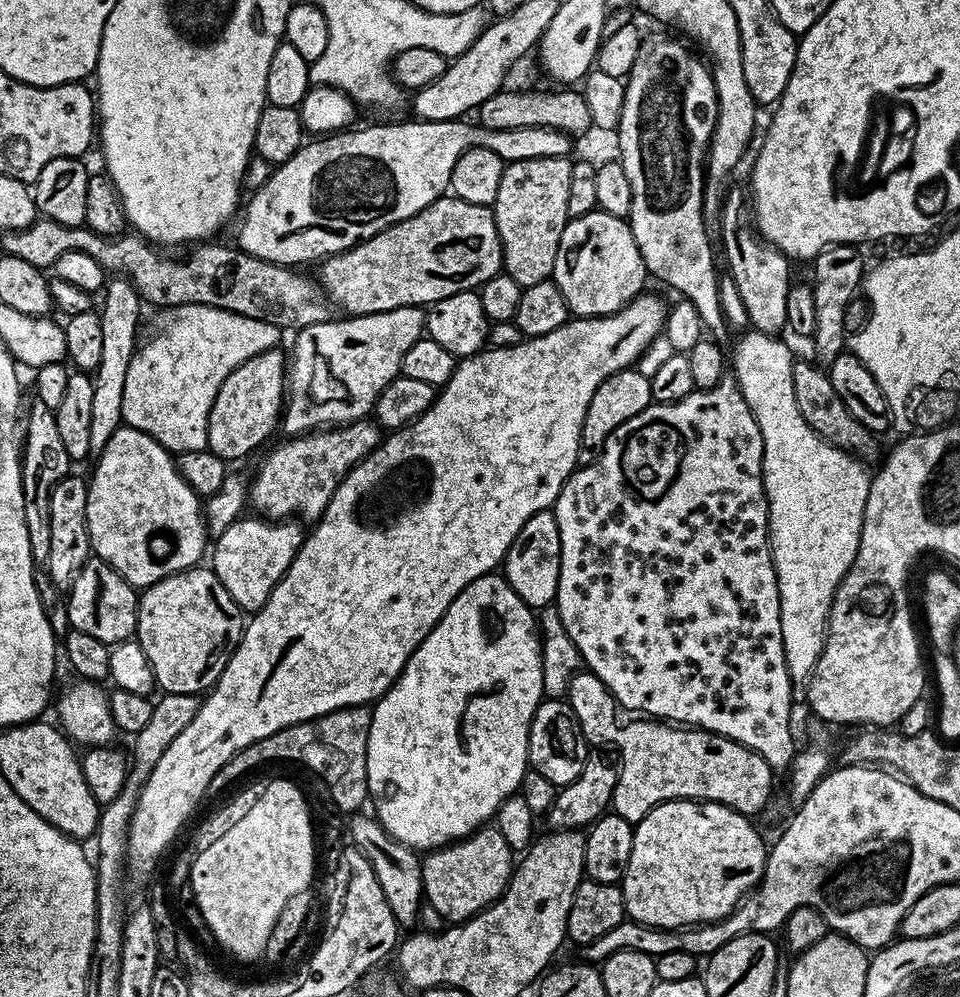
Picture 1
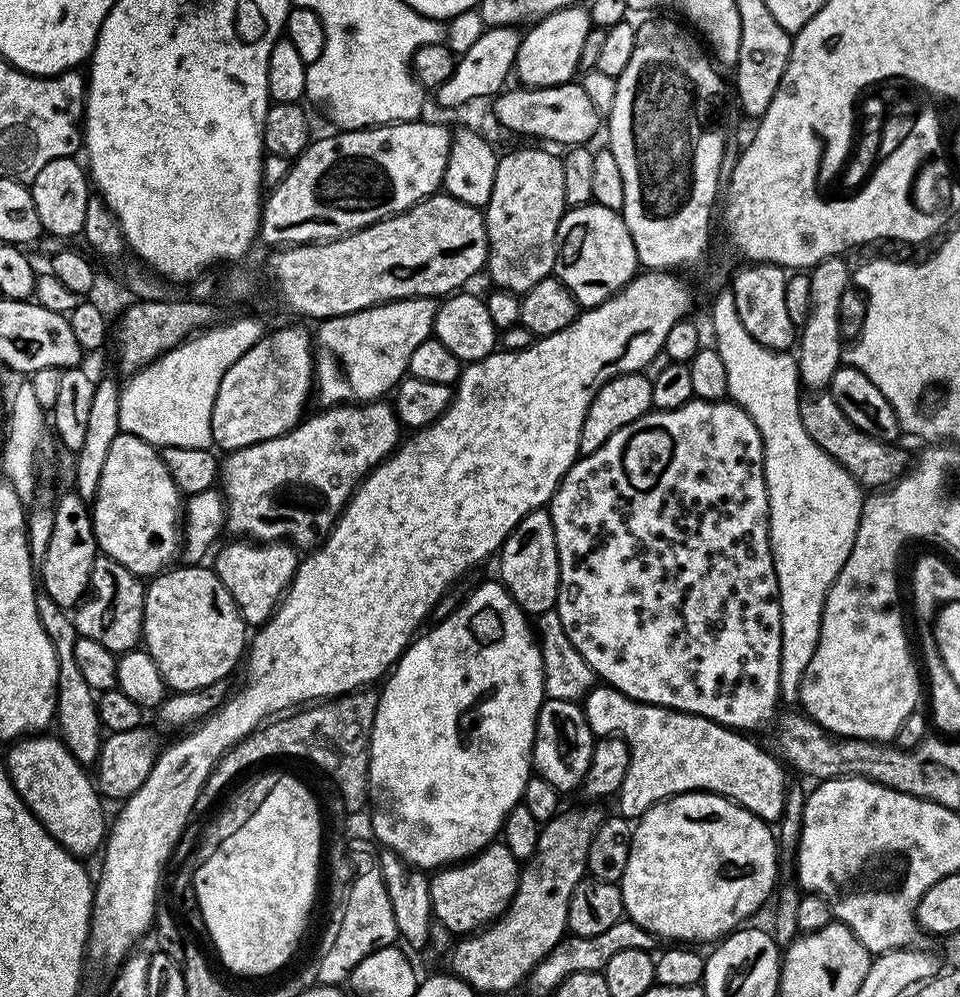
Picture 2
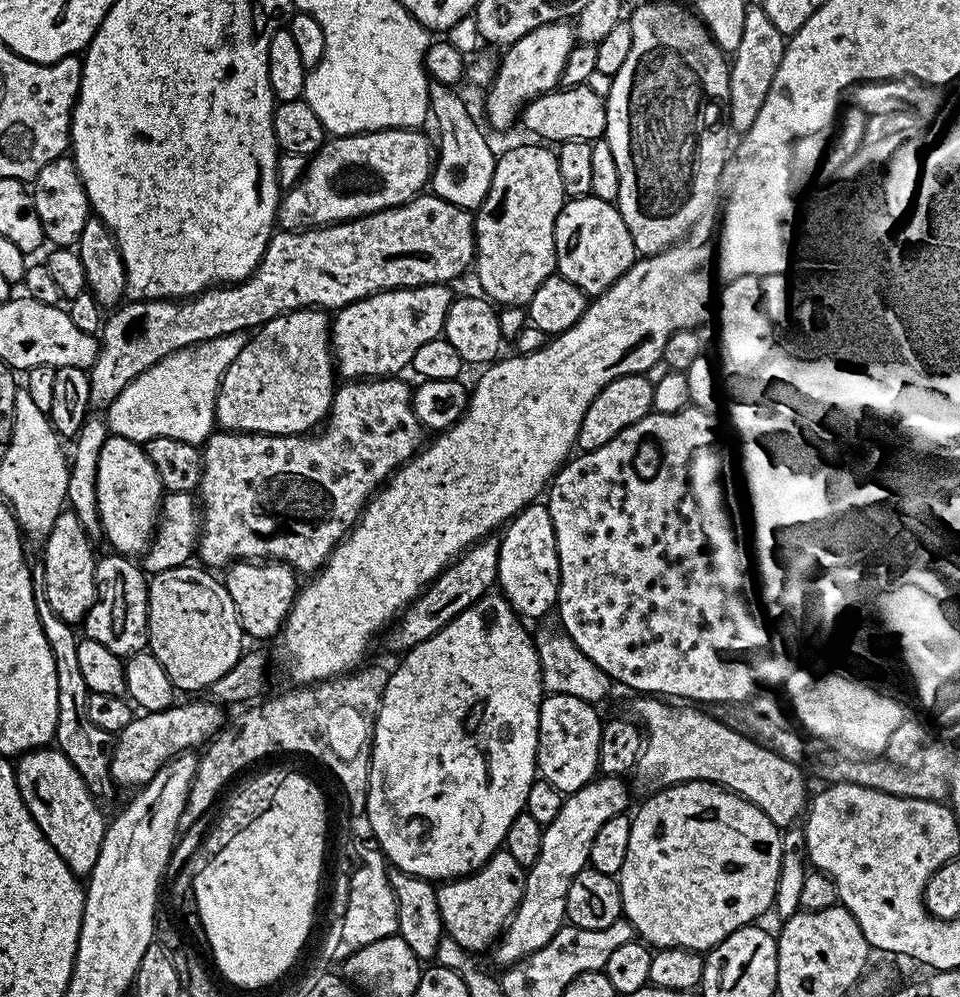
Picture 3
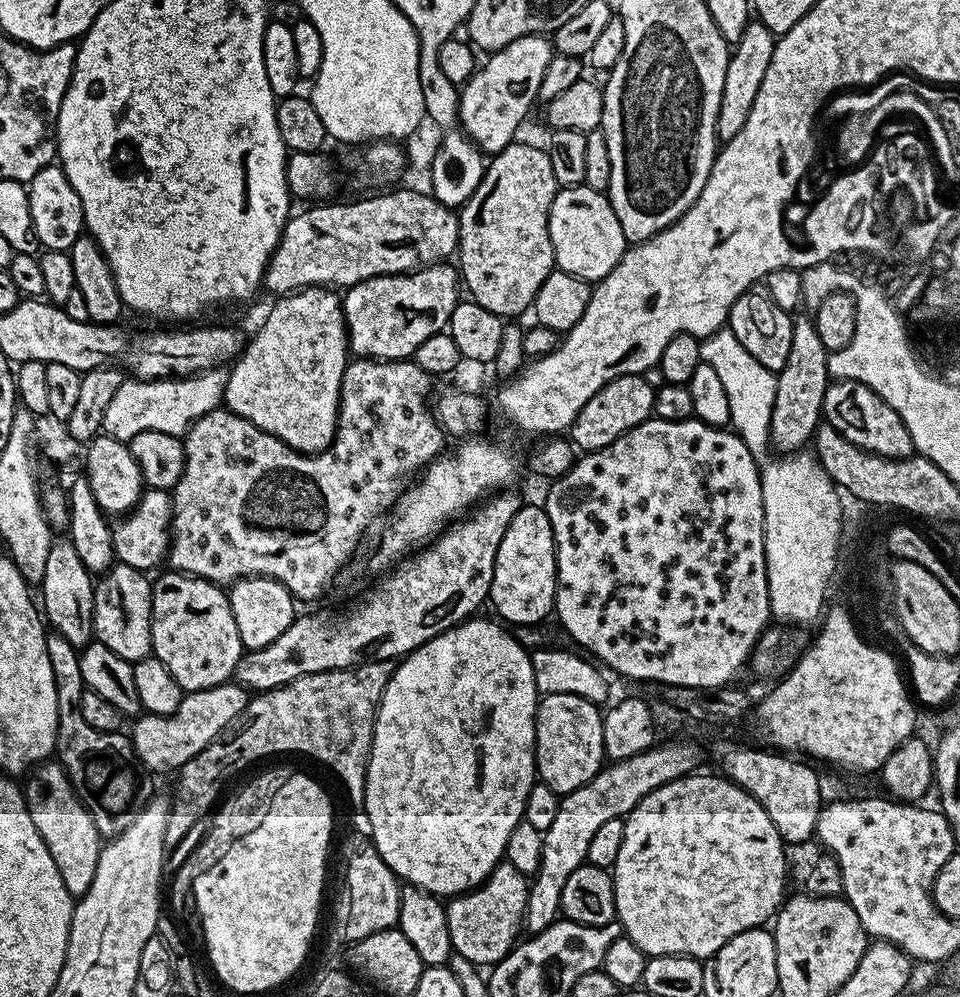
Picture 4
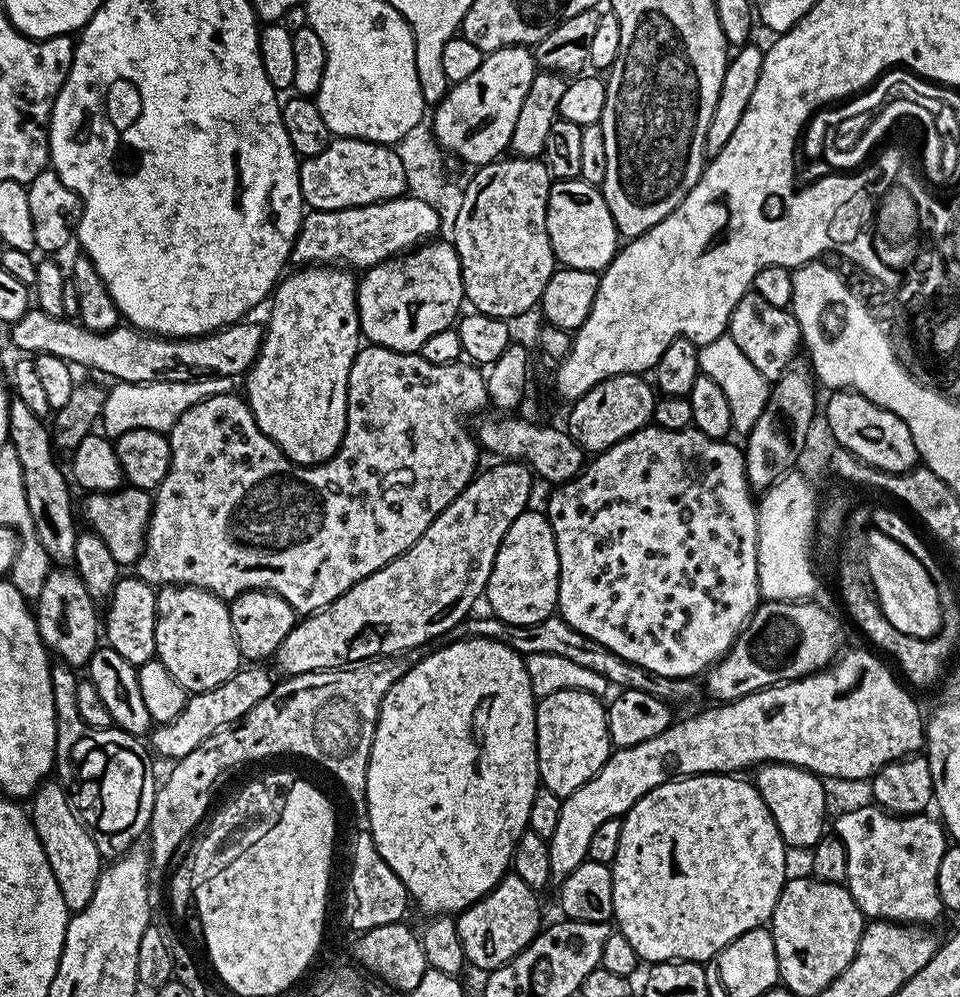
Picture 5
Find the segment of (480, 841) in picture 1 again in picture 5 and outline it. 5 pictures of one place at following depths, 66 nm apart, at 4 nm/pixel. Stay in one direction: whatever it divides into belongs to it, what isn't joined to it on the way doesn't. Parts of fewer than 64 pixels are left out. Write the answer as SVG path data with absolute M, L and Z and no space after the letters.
M509 874L500 879L498 886L494 886L494 890L490 890L481 900L474 902L459 913L455 917L455 922L458 926L458 938L462 940L465 961L471 967L473 964L476 968L491 970L501 968L503 964L514 959L542 931L540 904L536 901L536 896L537 893L530 886L526 886L526 882L522 882L522 878Z

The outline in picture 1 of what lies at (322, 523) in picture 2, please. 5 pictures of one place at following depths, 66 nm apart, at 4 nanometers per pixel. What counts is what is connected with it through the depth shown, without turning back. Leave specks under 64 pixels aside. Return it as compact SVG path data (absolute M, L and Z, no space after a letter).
M371 419L356 420L352 424L342 424L339 428L317 430L303 436L293 436L285 439L285 444L280 444L256 468L256 477L253 475L248 490L250 508L257 517L279 522L289 518L297 521L319 521L320 515L326 510L330 498L334 498L334 490L344 481L344 475L355 464L372 455L372 451L379 446L382 439L382 429L379 424Z

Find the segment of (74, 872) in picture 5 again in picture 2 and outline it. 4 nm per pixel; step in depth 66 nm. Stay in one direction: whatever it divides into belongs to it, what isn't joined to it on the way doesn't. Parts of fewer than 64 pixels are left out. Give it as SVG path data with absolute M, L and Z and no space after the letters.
M33 734L13 743L6 767L14 790L36 815L36 820L68 851L71 856L85 858L101 851L106 840L105 801L102 799L85 765L76 759L63 739Z

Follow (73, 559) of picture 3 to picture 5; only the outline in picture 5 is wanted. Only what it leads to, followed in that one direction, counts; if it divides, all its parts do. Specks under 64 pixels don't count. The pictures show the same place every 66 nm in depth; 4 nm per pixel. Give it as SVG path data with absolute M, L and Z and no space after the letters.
M68 566L53 567L42 594L34 602L36 625L45 648L73 670L83 669L101 643L102 620L99 615L96 617L96 608L97 601L90 598L80 575Z

